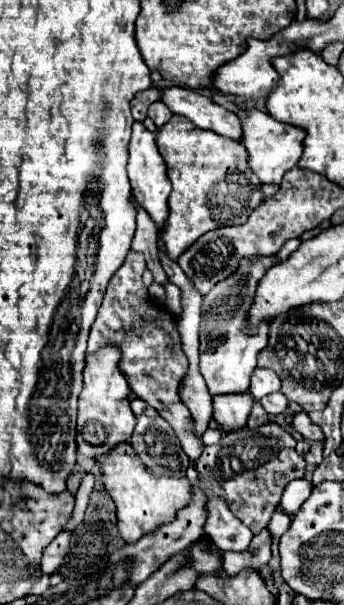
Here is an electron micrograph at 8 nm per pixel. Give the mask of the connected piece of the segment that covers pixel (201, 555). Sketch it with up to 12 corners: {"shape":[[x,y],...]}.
{"shape":[[193,543],[193,567],[199,573],[221,571],[217,547]]}

